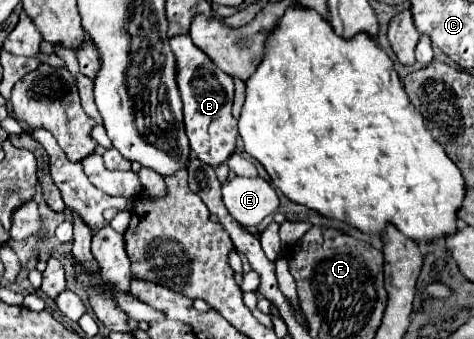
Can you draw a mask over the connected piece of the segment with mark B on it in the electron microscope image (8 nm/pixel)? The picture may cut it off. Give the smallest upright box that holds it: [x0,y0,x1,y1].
[171,35,237,167]

